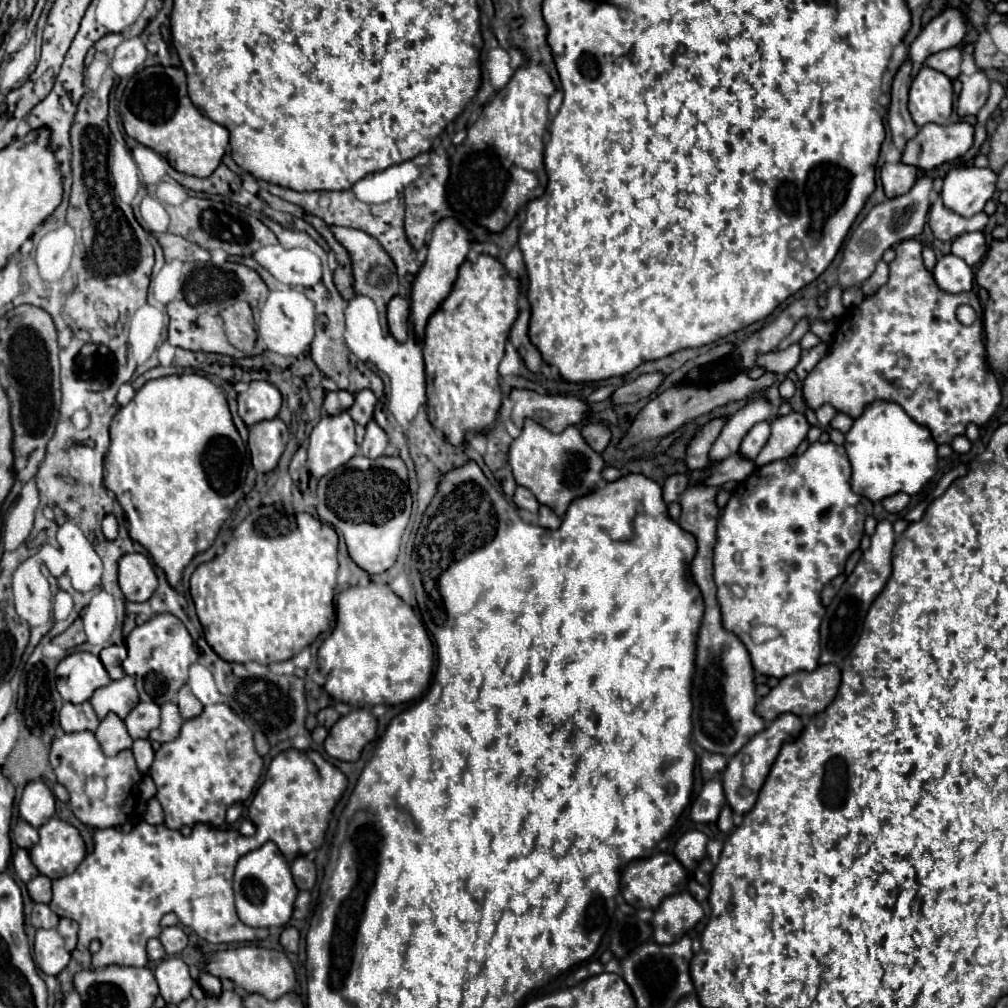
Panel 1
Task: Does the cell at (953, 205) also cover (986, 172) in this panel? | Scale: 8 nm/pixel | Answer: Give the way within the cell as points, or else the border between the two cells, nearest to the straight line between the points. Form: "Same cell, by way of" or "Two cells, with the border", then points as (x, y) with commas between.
Same cell, by way of (955, 192)

